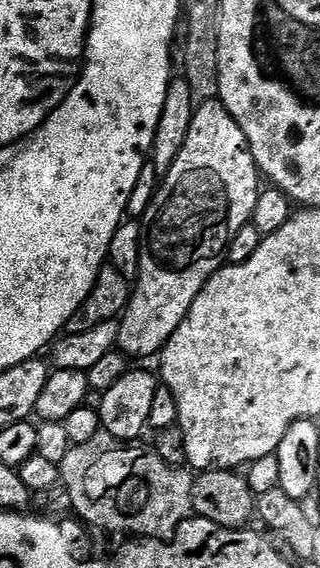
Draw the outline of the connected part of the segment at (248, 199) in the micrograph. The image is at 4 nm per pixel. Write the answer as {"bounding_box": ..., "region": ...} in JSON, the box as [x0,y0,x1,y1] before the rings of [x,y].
{"bounding_box":[117,98,261,360],"region":[[[216,98],[196,106],[195,116],[189,125],[189,137],[185,137],[185,145],[181,153],[177,153],[177,161],[173,161],[167,174],[162,176],[161,182],[156,186],[155,196],[151,198],[141,220],[139,275],[133,282],[127,308],[119,319],[117,347],[123,355],[132,360],[147,359],[150,355],[158,356],[169,337],[177,333],[177,325],[185,321],[193,301],[197,301],[207,280],[219,270],[220,256],[233,241],[237,229],[251,222],[253,205],[257,205],[261,190],[259,179],[261,180],[261,172],[255,166],[251,152],[247,150],[245,133],[241,133],[241,125],[233,121],[225,105]]]}

